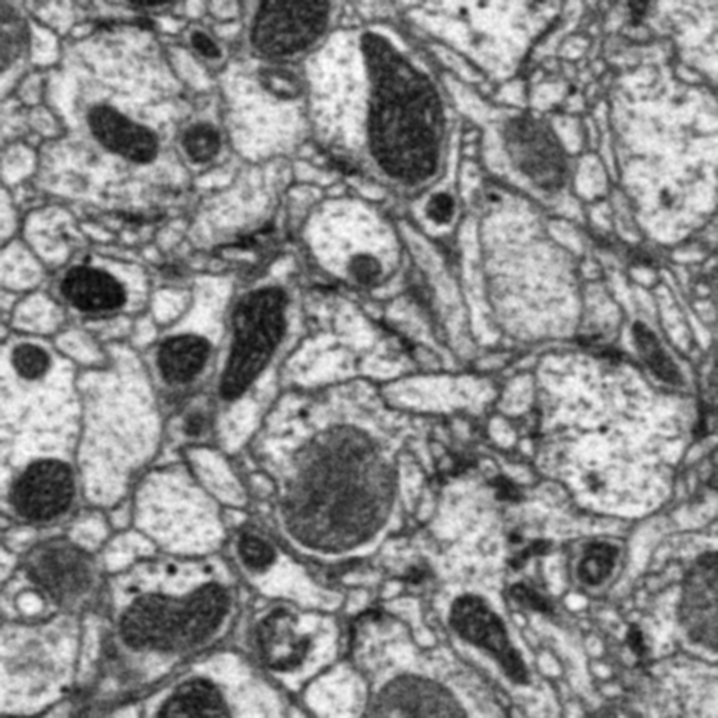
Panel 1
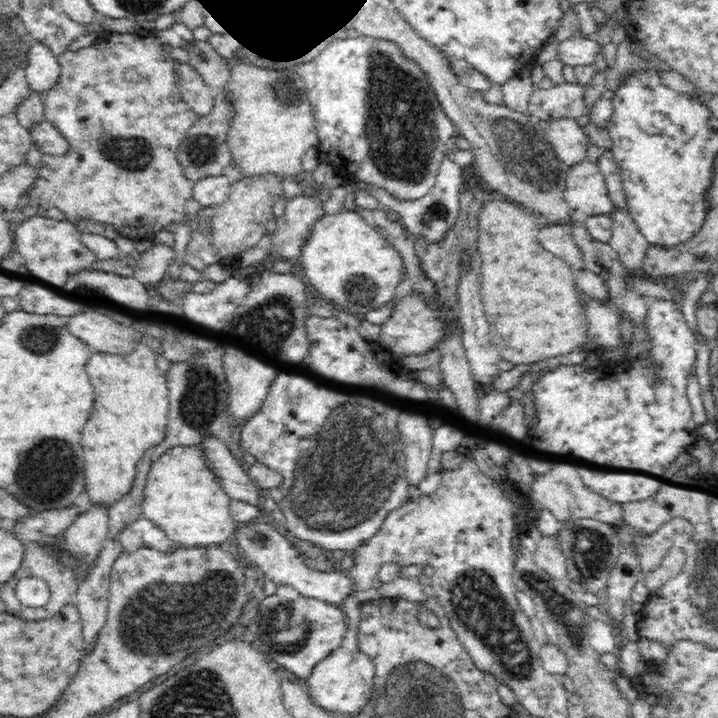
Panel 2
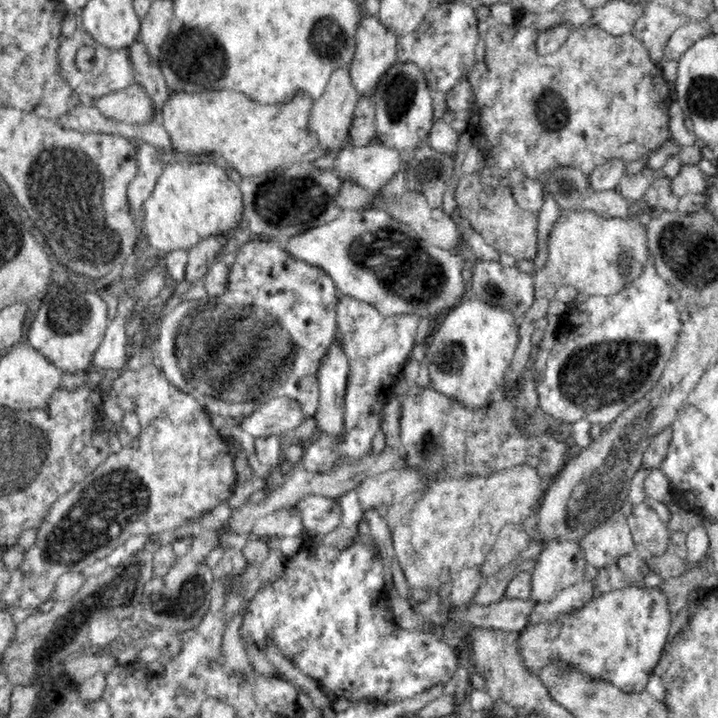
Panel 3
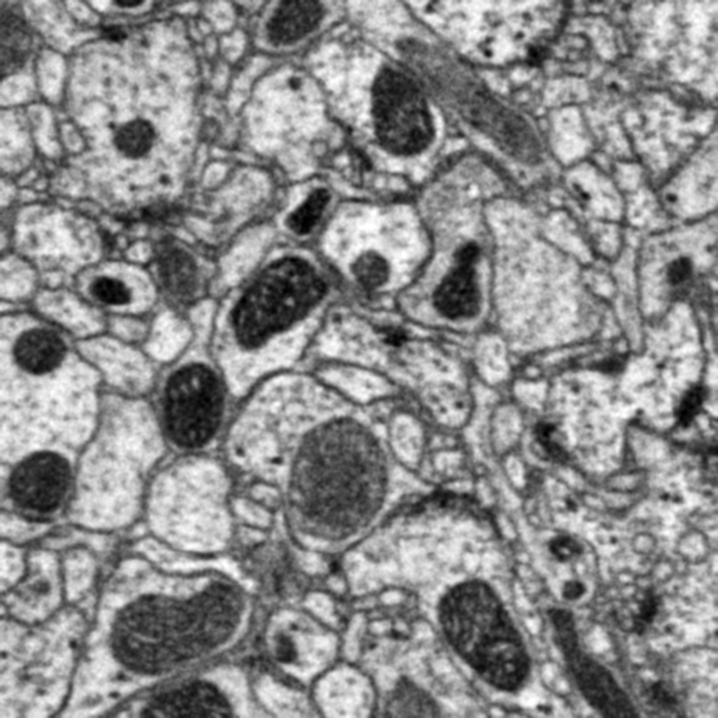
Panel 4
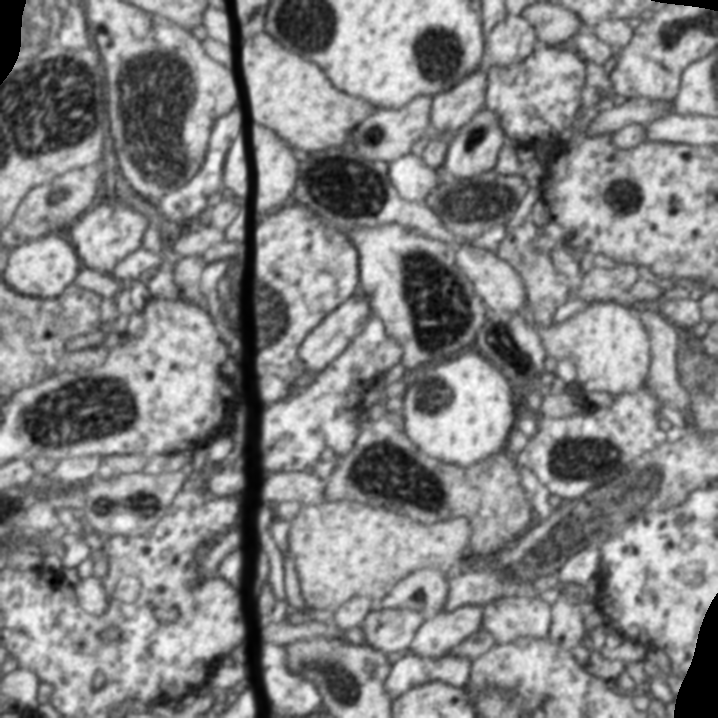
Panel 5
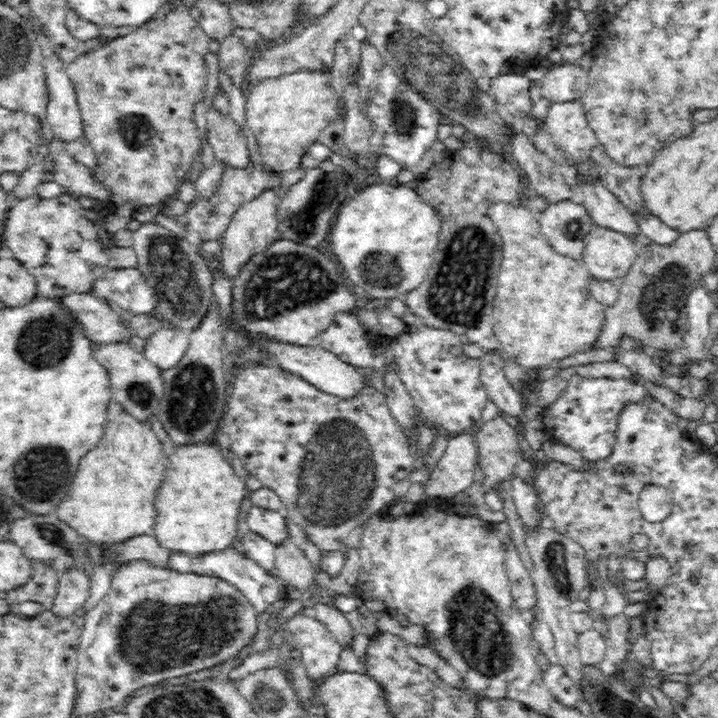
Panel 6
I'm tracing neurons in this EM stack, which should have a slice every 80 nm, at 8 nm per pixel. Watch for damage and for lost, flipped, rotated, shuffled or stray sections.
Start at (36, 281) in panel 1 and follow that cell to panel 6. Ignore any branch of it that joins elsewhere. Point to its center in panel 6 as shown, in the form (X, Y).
(10, 281)

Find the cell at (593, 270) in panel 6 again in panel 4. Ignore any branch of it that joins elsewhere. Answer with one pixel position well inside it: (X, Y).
(607, 235)

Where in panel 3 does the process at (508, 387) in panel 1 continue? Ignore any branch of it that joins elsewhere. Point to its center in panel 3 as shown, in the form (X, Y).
(319, 515)

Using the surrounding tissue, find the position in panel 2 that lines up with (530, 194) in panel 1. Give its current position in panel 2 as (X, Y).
(527, 204)

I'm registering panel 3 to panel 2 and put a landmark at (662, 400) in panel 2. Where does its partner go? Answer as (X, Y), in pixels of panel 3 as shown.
(362, 667)

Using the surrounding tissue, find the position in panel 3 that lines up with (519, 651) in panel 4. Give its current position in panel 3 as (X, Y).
(87, 551)

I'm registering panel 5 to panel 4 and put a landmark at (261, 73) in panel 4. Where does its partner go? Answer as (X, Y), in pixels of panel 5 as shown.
(654, 333)

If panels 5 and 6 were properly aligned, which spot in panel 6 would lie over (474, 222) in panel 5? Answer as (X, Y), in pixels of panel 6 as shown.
(196, 273)

